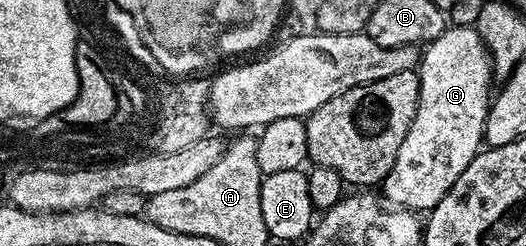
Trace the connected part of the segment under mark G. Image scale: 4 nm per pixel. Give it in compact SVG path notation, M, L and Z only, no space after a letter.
M446 26L445 32L424 48L419 78L421 92L415 121L411 121L403 145L399 145L399 157L387 173L383 190L384 198L389 198L394 208L428 213L459 181L459 173L471 165L483 147L485 118L491 106L491 64L477 28Z

